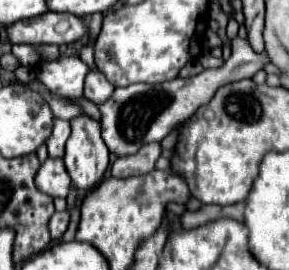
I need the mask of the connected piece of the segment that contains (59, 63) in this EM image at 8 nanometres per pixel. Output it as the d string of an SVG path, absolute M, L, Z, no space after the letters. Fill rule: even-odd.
M59 56L35 68L37 78L57 96L63 98L81 98L83 80L89 72L87 64L77 56Z

